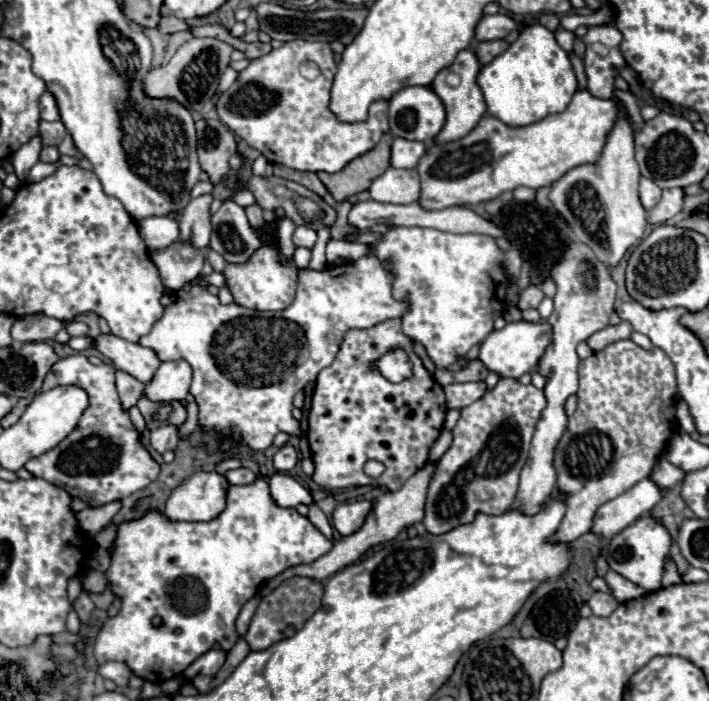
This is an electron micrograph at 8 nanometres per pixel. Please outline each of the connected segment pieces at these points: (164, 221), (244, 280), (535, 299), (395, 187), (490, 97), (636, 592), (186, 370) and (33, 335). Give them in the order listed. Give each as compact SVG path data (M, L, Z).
M149 216L137 226L149 250L163 250L175 244L179 238L179 224L169 216Z
M277 244L261 248L261 252L257 252L257 256L249 260L249 264L227 264L223 274L227 278L227 286L235 302L241 306L255 310L281 310L293 302L297 266L293 264L293 260L281 264L281 256L277 254Z
M529 286L527 290L523 290L521 292L521 296L519 296L519 308L521 310L527 310L527 308L539 308L539 304L541 304L541 300L545 298L545 294L543 294L543 290L539 288L539 286Z
M389 166L385 174L373 180L369 186L373 200L383 204L411 204L419 200L421 186L419 174L415 170L399 170Z
M541 24L525 28L503 54L485 64L477 84L483 90L487 112L507 126L527 126L549 114L563 112L577 92L577 78L569 54L557 44L553 32Z
M609 570L609 572L605 574L605 582L607 582L607 586L611 588L611 596L613 596L619 604L621 604L621 602L627 602L627 600L631 600L631 598L639 598L639 596L647 594L647 590L637 588L637 584L625 580L621 574L617 574L617 572L613 572L613 570Z
M183 360L177 362L163 362L153 380L145 384L143 396L149 398L151 402L173 402L179 400L183 402L185 396L189 394L189 384L191 384L191 368Z
M35 314L35 316L21 316L15 320L13 328L11 328L11 336L17 342L47 342L53 340L55 334L63 328L65 324L57 318L49 318L43 314Z

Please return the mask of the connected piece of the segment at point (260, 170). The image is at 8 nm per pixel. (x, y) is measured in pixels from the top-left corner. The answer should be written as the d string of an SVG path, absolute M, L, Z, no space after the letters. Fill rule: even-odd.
M259 156L259 158L251 164L251 168L253 168L253 174L255 174L255 176L261 176L261 178L269 178L269 176L273 174L271 164L269 164L263 156Z

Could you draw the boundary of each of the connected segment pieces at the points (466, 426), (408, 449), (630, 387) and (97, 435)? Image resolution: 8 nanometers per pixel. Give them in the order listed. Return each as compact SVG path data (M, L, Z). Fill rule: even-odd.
M499 380L499 384L491 392L485 392L481 400L461 410L461 416L453 428L453 444L441 456L441 460L437 462L435 474L429 480L425 516L423 516L423 524L429 534L435 534L435 536L447 534L461 524L471 524L479 512L501 516L511 508L519 486L519 472L527 462L529 444L533 438L535 426L541 418L541 412L545 408L547 408L547 398L543 390L535 388L533 384L523 386L517 380Z
M391 318L387 322L381 322L365 330L349 330L345 334L345 340L333 364L321 370L317 376L317 386L315 386L315 394L313 394L313 402L309 410L309 432L307 432L307 440L309 440L313 462L315 462L313 480L329 490L349 488L349 486L367 486L367 484L387 486L389 490L401 488L405 480L411 478L411 474L415 474L419 468L425 466L429 448L443 430L445 412L447 412L447 406L445 406L443 388L429 376L421 360L413 354L413 342L401 332L399 318ZM397 348L401 348L413 364L413 376L409 376L407 380L399 384L389 382L387 378L379 374L379 370L373 368L373 362L377 362L381 356ZM367 460L383 462L385 472L375 480L367 478L363 472L363 466Z
M621 340L579 362L577 410L569 416L567 430L557 442L553 458L557 492L565 494L567 512L557 532L551 536L551 542L575 542L589 532L593 516L601 504L649 476L675 424L675 394L677 384L673 362L659 348L645 352L635 342ZM601 434L611 440L611 464L601 464L603 450L595 442Z
M73 354L61 358L51 368L43 390L61 384L77 384L79 388L85 388L89 392L89 408L83 412L77 428L59 446L29 460L25 470L65 488L71 496L79 496L89 506L103 506L113 500L123 500L149 486L159 476L159 464L141 446L129 414L121 410L115 388L115 368L107 362L95 366L85 354Z

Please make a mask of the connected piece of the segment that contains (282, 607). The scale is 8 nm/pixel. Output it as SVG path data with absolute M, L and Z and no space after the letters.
M311 578L285 580L281 586L277 586L271 594L267 594L261 600L261 604L259 604L251 624L249 624L249 630L245 634L249 650L253 650L253 652L267 650L275 642L291 638L297 630L303 628L303 624L321 606L321 596L323 596L323 584L317 582L317 580L311 580Z

